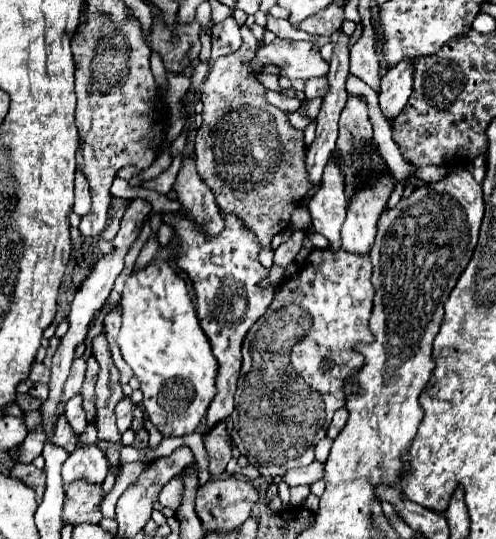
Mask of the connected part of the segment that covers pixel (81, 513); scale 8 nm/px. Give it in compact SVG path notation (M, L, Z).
M87 479L73 481L67 485L63 523L99 523L103 519L99 509L103 499L105 493L99 483L89 483Z

